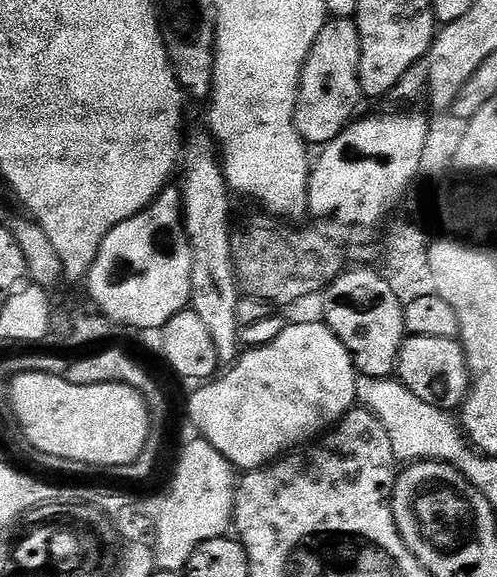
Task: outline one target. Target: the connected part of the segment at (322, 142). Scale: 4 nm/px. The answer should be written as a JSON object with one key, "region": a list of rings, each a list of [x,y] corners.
{"region":[[[327,19],[316,34],[312,50],[304,62],[302,81],[298,87],[296,130],[307,145],[325,146],[340,135],[355,119],[354,111],[364,97],[360,86],[360,30],[353,19]]]}

